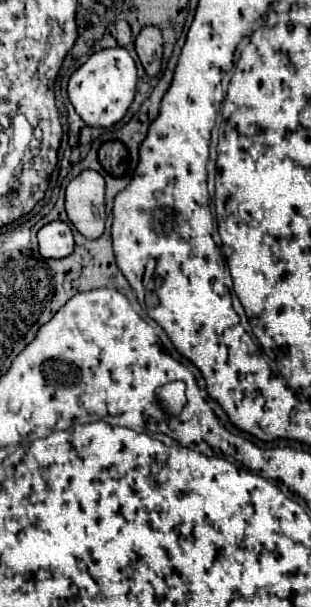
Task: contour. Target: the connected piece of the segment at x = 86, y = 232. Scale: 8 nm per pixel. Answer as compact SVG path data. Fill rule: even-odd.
M84 170L66 186L66 214L84 238L100 238L104 232L104 178L96 170Z

